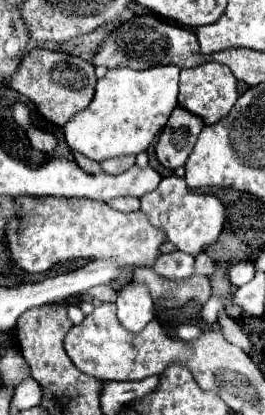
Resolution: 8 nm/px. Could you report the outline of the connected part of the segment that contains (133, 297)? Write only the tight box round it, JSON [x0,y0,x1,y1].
[116,281,154,333]

